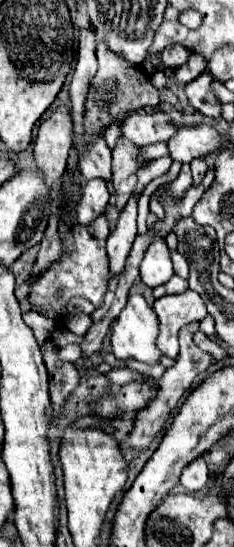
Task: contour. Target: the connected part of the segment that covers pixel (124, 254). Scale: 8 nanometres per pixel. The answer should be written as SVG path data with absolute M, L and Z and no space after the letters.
M130 198L128 204L124 206L124 210L120 212L116 228L108 236L106 250L108 250L108 258L110 258L112 276L116 276L124 270L124 264L126 264L134 238L136 238L136 200Z

